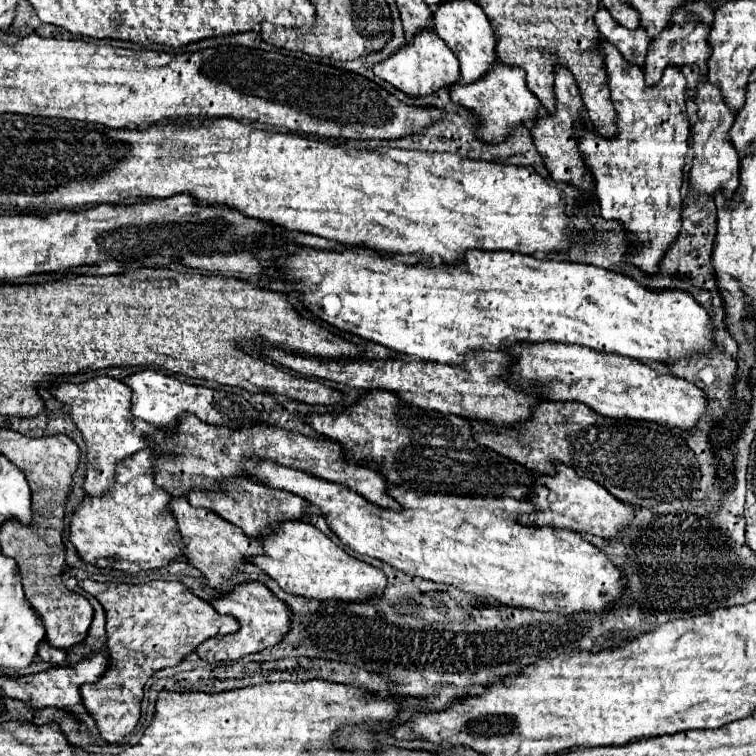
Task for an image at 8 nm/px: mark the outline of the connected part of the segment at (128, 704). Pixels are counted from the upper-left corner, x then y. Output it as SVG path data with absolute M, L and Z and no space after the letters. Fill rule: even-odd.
M86 579L80 581L80 587L94 595L106 613L110 665L96 683L80 687L82 705L94 717L98 731L106 743L122 741L138 725L142 687L152 673L178 665L202 641L214 635L238 631L238 621L234 617L220 615L208 601L192 595L178 581L126 585L96 583Z

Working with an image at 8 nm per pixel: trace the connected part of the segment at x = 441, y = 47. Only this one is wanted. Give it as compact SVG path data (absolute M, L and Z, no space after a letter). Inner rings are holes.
M422 31L414 37L414 43L404 45L390 59L374 65L374 75L406 93L408 97L432 95L442 87L452 87L460 79L460 67L456 55L446 47L446 43L434 31Z

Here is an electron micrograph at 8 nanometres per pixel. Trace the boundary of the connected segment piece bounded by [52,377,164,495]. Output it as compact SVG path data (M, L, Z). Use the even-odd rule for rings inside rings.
M96 377L86 383L62 383L52 389L52 395L68 407L70 419L78 427L78 431L84 437L86 443L86 479L84 479L84 491L86 495L102 495L108 491L114 479L114 465L116 461L148 447L146 437L152 435L156 443L164 443L164 433L156 431L150 423L144 423L136 419L130 413L130 397L132 389L124 385L118 379L112 377Z

